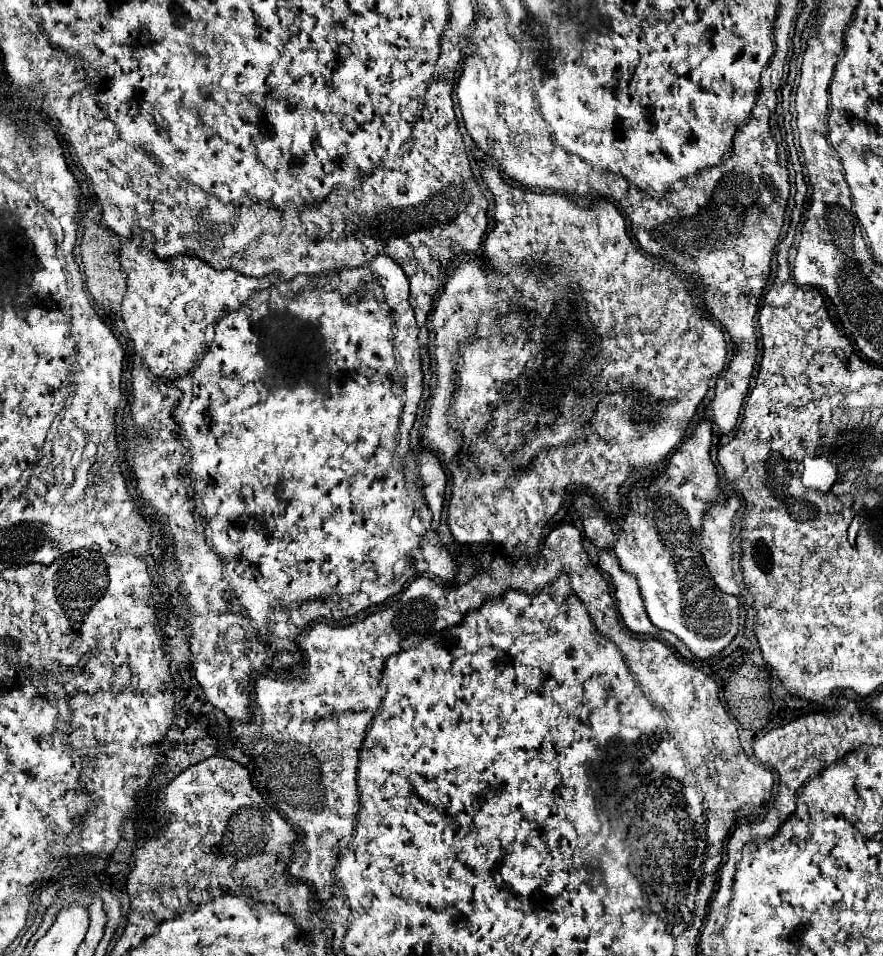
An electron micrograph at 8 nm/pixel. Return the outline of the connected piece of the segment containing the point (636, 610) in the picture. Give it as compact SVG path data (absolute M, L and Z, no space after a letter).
M633 575L631 577L611 577L611 579L613 579L613 585L615 585L615 597L617 597L617 603L619 603L619 613L621 613L623 621L625 621L625 625L633 633L653 635L653 637L661 635L659 639L669 641L671 633L657 631L653 627L653 623L649 621L649 617L645 613L645 607L643 607L641 593L639 593L637 579Z

